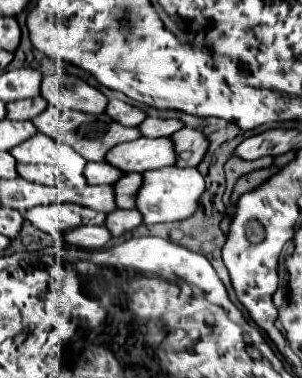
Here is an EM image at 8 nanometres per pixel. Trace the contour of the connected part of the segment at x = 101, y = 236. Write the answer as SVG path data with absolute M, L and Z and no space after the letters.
M83 226L83 228L75 228L73 232L65 232L61 240L87 250L97 250L111 240L111 232L105 226Z

